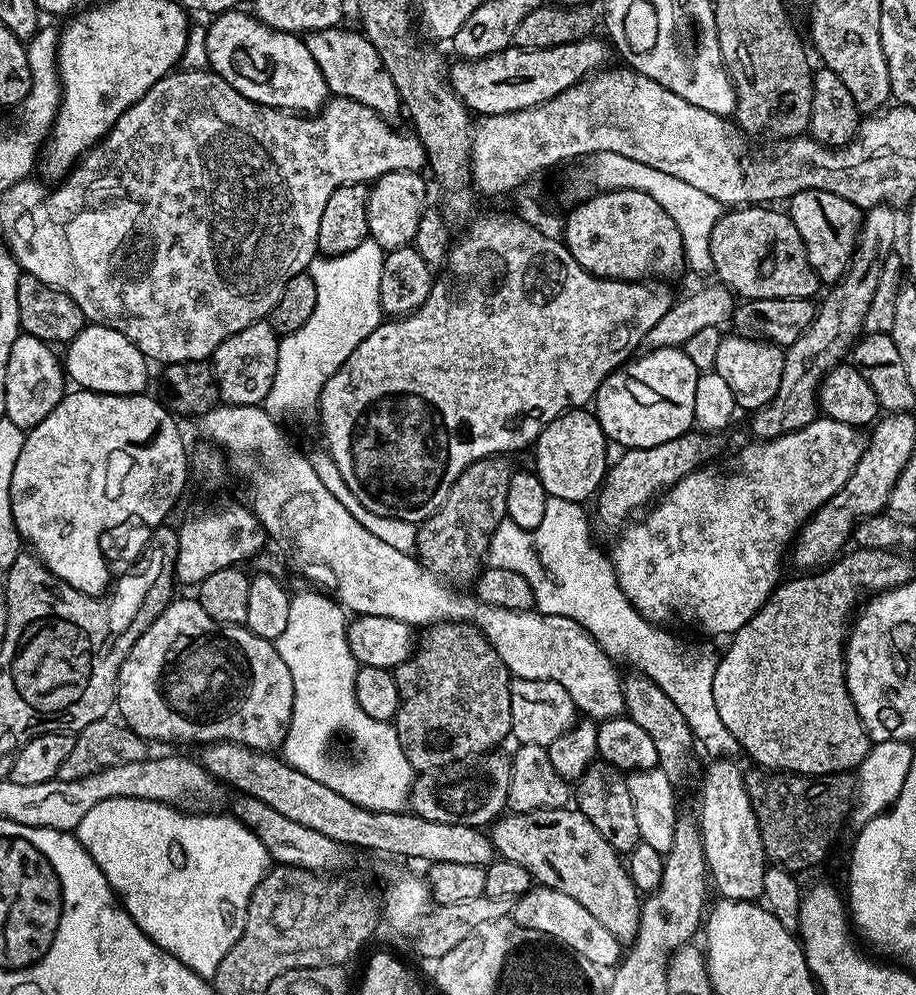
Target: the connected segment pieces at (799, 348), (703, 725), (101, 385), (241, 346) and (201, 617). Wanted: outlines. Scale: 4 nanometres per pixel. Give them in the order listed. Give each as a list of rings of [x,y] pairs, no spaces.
[[[880,205],[878,207],[872,207],[865,211],[863,218],[861,219],[861,228],[860,228],[860,234],[859,234],[859,236],[857,236],[856,249],[853,252],[852,261],[849,264],[847,271],[845,272],[843,278],[841,278],[841,280],[837,281],[836,284],[834,284],[827,291],[827,292],[829,292],[829,294],[825,298],[823,304],[821,302],[821,304],[819,305],[814,322],[812,322],[810,324],[810,326],[806,329],[806,331],[804,331],[803,334],[801,334],[799,336],[799,338],[797,338],[794,341],[794,343],[790,344],[785,349],[783,370],[782,370],[782,381],[779,382],[778,394],[775,395],[775,398],[773,398],[770,403],[768,403],[766,406],[762,407],[762,408],[757,409],[751,415],[751,416],[753,416],[752,432],[755,435],[755,436],[753,436],[755,439],[758,439],[761,441],[766,441],[766,440],[772,439],[774,437],[781,436],[784,433],[796,432],[798,429],[801,429],[802,426],[809,425],[810,422],[816,420],[819,417],[819,414],[820,414],[820,411],[819,411],[820,382],[824,379],[825,374],[827,374],[830,369],[835,368],[836,365],[841,363],[847,357],[847,354],[852,350],[856,341],[861,337],[861,334],[864,332],[866,313],[870,308],[870,302],[873,301],[874,293],[878,288],[878,282],[881,281],[882,270],[884,269],[886,261],[889,259],[889,257],[891,255],[893,255],[893,252],[895,251],[894,246],[896,244],[896,238],[898,236],[898,218],[897,218],[897,216],[899,216],[897,214],[897,211],[894,208],[890,207],[889,205]]]
[[[548,497],[546,514],[542,514],[542,522],[532,532],[522,530],[513,520],[505,518],[494,530],[492,541],[488,547],[487,563],[493,568],[514,570],[514,574],[522,574],[526,582],[532,587],[532,598],[535,611],[544,616],[561,616],[570,618],[588,635],[594,637],[598,646],[617,661],[625,660],[633,664],[635,671],[641,676],[650,678],[658,686],[662,686],[662,694],[682,710],[686,722],[690,726],[692,735],[709,752],[712,758],[732,758],[741,751],[739,742],[726,730],[722,718],[718,718],[718,706],[714,706],[714,690],[712,679],[716,673],[717,657],[704,652],[700,657],[688,657],[680,649],[680,644],[667,632],[667,627],[657,626],[653,621],[647,620],[636,607],[628,601],[622,586],[616,577],[616,567],[611,559],[604,556],[592,545],[592,538],[588,534],[588,516],[584,513],[585,505],[581,502],[566,502],[566,498]]]
[[[89,323],[69,341],[62,363],[67,379],[83,391],[106,393],[108,396],[141,395],[147,391],[150,378],[148,358],[124,334],[107,324]]]
[[[267,322],[246,326],[238,334],[230,334],[216,347],[210,357],[210,363],[220,391],[221,401],[230,404],[263,405],[270,394],[275,371],[278,370],[278,350],[281,337]]]
[[[173,599],[171,604],[167,604],[160,612],[158,619],[151,621],[141,631],[139,638],[134,642],[134,646],[126,654],[126,658],[120,667],[120,673],[116,679],[116,703],[115,711],[120,711],[119,719],[123,721],[129,730],[139,736],[141,741],[148,740],[173,740],[174,743],[196,744],[203,746],[206,744],[216,744],[219,740],[225,740],[231,744],[245,744],[248,748],[257,748],[260,752],[272,752],[279,749],[284,743],[288,727],[292,724],[292,711],[294,710],[294,678],[290,678],[290,666],[282,662],[278,654],[275,643],[271,640],[258,638],[247,626],[239,624],[222,624],[217,626],[214,618],[202,610],[199,599],[180,600]]]

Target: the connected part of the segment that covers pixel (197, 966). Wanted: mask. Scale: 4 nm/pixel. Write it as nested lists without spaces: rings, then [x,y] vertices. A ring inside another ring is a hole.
[[[110,798],[106,802],[98,802],[98,806],[90,806],[90,810],[86,810],[86,814],[80,818],[80,825],[74,829],[74,835],[76,839],[80,841],[80,845],[90,854],[90,858],[94,858],[94,862],[98,862],[98,870],[102,870],[102,874],[106,874],[106,882],[110,882],[110,886],[117,894],[119,903],[128,911],[130,918],[134,918],[134,922],[137,926],[142,929],[156,945],[160,948],[165,948],[174,958],[178,958],[178,962],[182,962],[190,970],[194,970],[194,974],[210,978],[218,970],[218,962],[222,962],[222,958],[226,958],[230,946],[234,946],[234,942],[238,942],[238,938],[244,933],[246,914],[250,906],[252,892],[258,886],[258,882],[268,872],[270,857],[268,848],[257,838],[255,832],[235,815],[196,815],[200,814],[185,814],[175,807],[167,804],[159,804],[153,800]]]

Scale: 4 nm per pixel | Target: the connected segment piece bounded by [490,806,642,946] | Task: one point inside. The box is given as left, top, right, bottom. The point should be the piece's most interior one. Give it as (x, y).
(560, 847)

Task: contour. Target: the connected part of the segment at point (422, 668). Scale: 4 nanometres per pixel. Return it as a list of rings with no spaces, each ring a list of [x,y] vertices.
[[[445,622],[443,624],[433,624],[427,629],[424,641],[419,641],[418,647],[409,655],[406,662],[402,662],[394,670],[398,694],[400,695],[400,711],[394,717],[394,727],[398,734],[398,742],[410,762],[410,766],[417,773],[436,772],[444,768],[447,764],[456,764],[459,760],[467,761],[469,758],[479,757],[481,754],[491,753],[501,747],[500,743],[506,741],[512,734],[512,719],[510,718],[510,673],[502,658],[494,650],[494,646],[484,637],[480,629],[472,624],[454,624]]]

